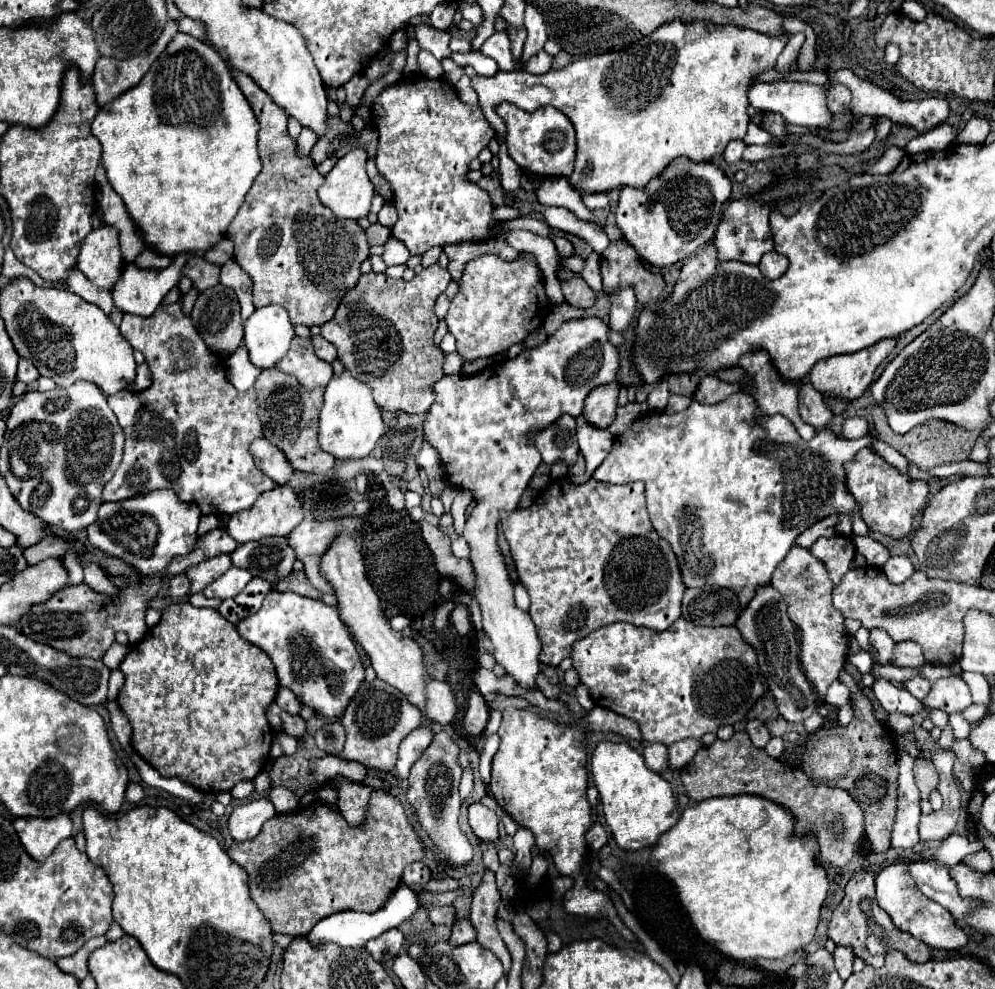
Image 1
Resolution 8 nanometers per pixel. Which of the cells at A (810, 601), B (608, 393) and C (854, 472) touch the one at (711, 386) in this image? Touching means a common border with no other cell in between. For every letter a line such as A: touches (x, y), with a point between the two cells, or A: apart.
A: apart
B: apart
C: apart

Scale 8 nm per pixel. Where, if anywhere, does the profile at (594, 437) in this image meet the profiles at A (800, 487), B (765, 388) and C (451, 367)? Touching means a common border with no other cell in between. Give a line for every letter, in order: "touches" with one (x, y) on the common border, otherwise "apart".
A: touches (605, 456)
B: apart
C: apart

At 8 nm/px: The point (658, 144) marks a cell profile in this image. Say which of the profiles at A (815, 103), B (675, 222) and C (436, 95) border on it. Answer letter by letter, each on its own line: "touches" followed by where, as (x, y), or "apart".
A: touches (748, 93)
B: touches (664, 169)
C: touches (486, 119)

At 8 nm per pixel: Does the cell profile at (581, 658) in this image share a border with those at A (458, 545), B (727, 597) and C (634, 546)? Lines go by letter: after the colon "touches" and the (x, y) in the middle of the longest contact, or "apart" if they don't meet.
A: apart
B: touches (704, 625)
C: touches (626, 622)

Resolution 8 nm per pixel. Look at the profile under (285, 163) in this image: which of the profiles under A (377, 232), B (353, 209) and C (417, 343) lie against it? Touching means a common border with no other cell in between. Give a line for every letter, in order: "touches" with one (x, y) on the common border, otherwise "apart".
A: touches (366, 238)
B: touches (328, 207)
C: touches (341, 300)

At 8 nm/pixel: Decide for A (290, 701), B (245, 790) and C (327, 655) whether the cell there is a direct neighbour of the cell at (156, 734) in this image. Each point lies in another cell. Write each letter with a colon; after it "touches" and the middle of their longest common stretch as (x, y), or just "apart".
A: touches (276, 694)
B: touches (239, 782)
C: touches (261, 649)

